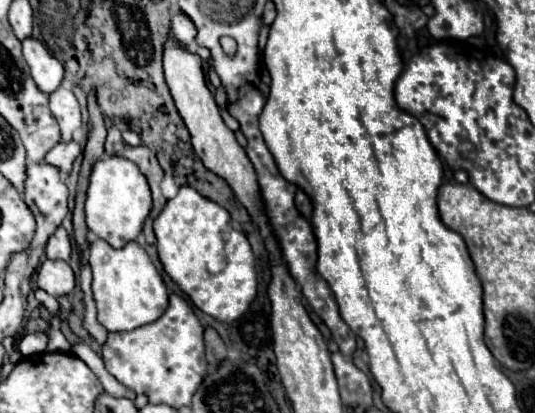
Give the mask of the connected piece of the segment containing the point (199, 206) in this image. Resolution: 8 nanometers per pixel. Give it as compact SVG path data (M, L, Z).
M185 185L167 201L153 229L165 273L197 309L221 323L231 323L249 309L257 293L255 257L247 237L231 227L231 217L223 207Z

